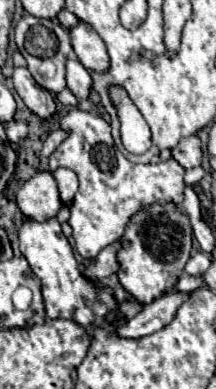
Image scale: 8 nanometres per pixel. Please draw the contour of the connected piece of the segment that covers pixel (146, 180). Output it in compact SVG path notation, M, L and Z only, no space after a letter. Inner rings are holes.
M77 107L63 117L61 129L71 131L71 135L49 157L49 167L51 171L67 167L79 177L79 191L71 203L69 225L73 229L77 251L85 259L95 259L101 249L117 241L123 235L129 219L143 207L149 207L151 203L175 203L177 207L181 205L185 169L179 167L175 159L161 161L157 165L131 163L115 147L109 123Z

